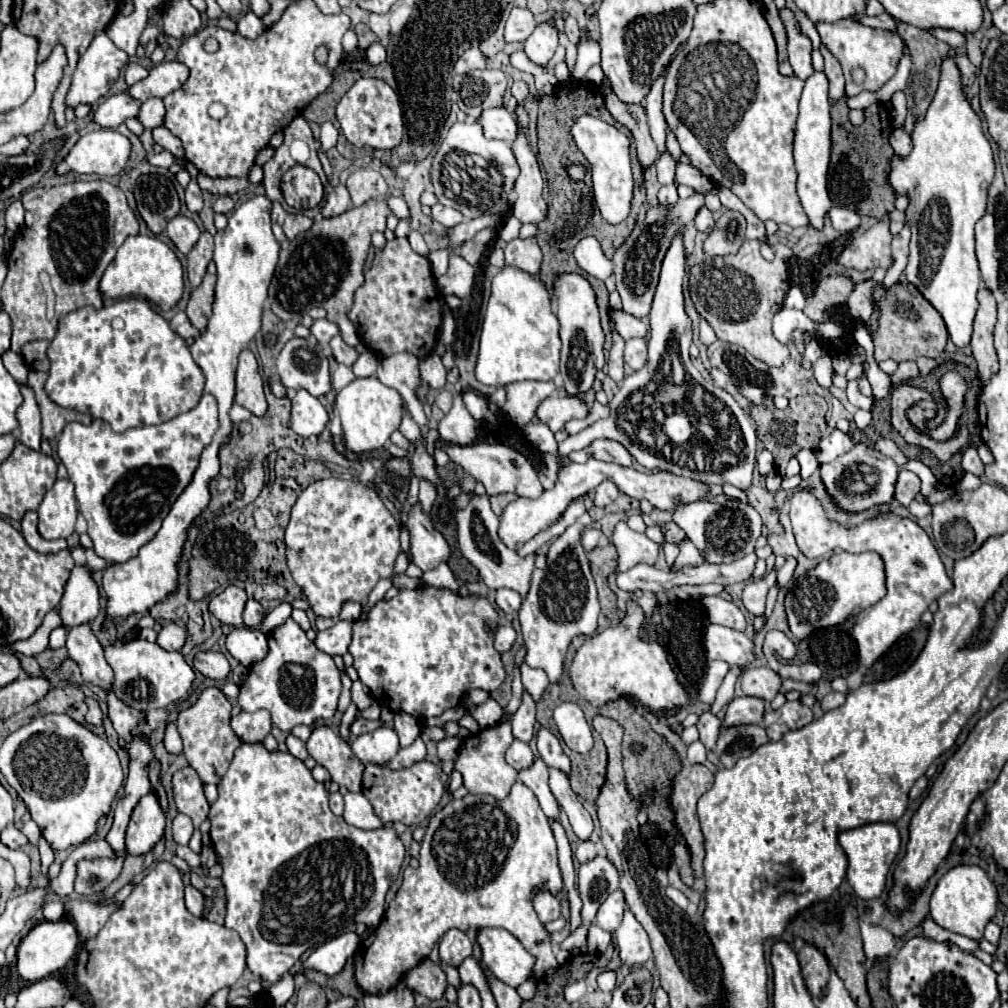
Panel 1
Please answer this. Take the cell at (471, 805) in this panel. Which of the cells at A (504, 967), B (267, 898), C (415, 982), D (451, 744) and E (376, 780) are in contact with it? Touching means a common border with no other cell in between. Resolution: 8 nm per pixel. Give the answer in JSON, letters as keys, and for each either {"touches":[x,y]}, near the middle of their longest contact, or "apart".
{"A":{"touches":[514,936]},"B":{"touches":[380,921]},"C":{"touches":[414,966]},"D":"apart","E":{"touches":[429,816]}}

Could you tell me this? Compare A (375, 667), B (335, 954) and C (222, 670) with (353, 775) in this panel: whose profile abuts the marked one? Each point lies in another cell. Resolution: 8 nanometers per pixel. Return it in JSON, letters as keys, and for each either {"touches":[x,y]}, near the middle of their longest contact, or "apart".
{"A":"apart","B":"apart","C":"apart"}

